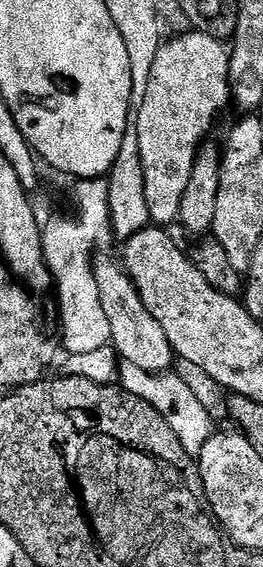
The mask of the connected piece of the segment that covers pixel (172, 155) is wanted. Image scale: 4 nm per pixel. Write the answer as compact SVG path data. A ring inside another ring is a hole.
M187 32L161 44L154 67L150 67L146 95L138 98L134 109L134 131L138 135L142 159L146 207L152 221L160 227L171 226L171 221L177 220L196 153L206 137L204 133L211 129L214 115L230 103L229 46L206 33Z

